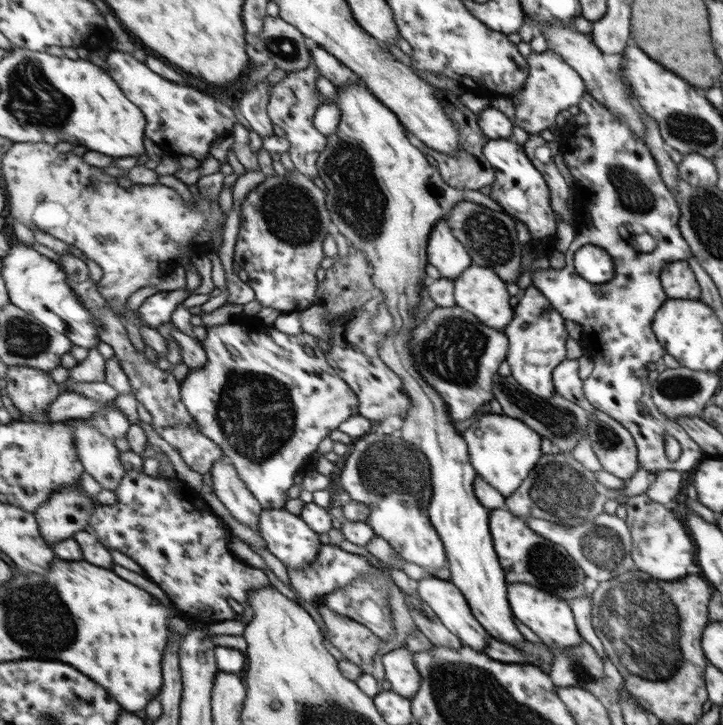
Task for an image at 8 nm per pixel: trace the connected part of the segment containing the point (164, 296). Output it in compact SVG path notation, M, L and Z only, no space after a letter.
M185 286L176 290L158 291L156 294L154 293L139 307L142 319L153 328L156 328L159 324L170 322L169 316L171 316L171 312L189 294L189 290Z

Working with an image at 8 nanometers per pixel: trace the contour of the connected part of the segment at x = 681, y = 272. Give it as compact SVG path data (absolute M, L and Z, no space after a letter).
M687 261L668 262L660 273L660 283L665 296L669 299L697 300L699 286L693 278L693 270Z

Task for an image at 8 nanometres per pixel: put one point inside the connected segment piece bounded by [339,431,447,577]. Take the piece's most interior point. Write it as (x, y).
(392, 477)

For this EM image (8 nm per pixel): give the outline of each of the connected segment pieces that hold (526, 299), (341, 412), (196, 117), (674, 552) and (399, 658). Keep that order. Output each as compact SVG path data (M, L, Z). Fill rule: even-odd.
M529 285L518 295L512 322L502 332L508 335L505 363L509 365L510 375L530 394L551 398L555 393L552 373L565 358L565 340L563 318L555 311L537 288Z
M258 321L249 326L223 323L206 328L205 339L201 342L206 354L205 365L201 368L189 370L185 378L179 382L181 402L191 415L194 423L198 426L199 432L211 440L211 442L214 442L221 449L222 454L230 460L239 480L244 482L246 489L253 495L253 498L257 500L260 507L262 509L283 508L289 486L293 486L293 476L295 476L297 470L303 468L303 464L305 464L305 462L301 462L301 460L307 460L307 458L315 452L317 444L319 444L331 430L336 429L339 424L347 420L349 416L355 416L359 413L359 404L356 394L350 389L348 383L333 370L333 367L325 358L325 349L318 347L314 337L310 334L299 333L295 336L289 336L278 330L273 330L273 328L269 328L269 325L264 325ZM305 345L309 345L309 348L311 348L312 352L310 354L304 351Z
M113 50L113 54L109 56L109 66L109 74L117 78L121 90L125 90L125 94L129 94L129 98L133 98L133 102L137 102L141 110L145 110L145 116L149 118L146 131L149 140L173 155L187 155L203 162L209 155L211 142L238 123L225 104L201 94L199 90L179 86L161 78L151 68L147 68L141 58Z
M645 493L627 497L623 504L626 508L625 524L630 534L630 558L639 571L645 570L649 576L657 580L671 580L681 578L687 574L687 568L695 564L693 544L687 536L683 524L669 512L662 504L657 504Z
M405 647L394 648L381 657L381 664L391 691L410 700L417 693L420 681L412 654Z

